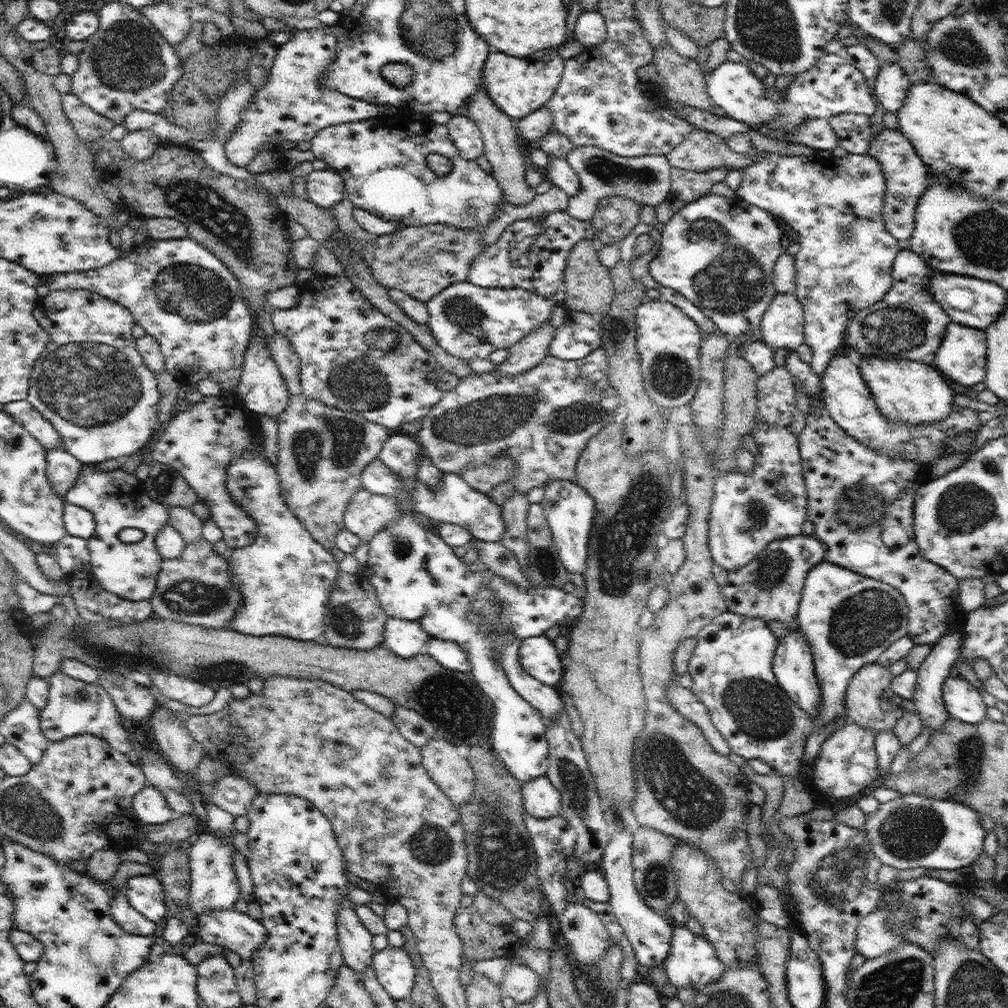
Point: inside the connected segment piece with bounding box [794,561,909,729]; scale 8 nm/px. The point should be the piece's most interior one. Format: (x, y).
(849, 620)

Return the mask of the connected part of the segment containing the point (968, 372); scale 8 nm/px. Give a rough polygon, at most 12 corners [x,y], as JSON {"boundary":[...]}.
{"boundary":[[950,322],[933,365],[954,382],[985,381],[984,330]]}

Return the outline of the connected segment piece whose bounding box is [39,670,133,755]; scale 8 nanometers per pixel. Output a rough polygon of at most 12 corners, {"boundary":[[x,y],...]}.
{"boundary":[[58,670],[40,729],[59,742],[89,733],[124,755],[128,724],[110,694]]}

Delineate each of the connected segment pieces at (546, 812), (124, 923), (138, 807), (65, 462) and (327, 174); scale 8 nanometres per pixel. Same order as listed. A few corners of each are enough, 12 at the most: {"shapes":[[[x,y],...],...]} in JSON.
{"shapes":[[[545,775],[522,785],[525,811],[560,814],[561,795]],[[124,890],[110,902],[114,921],[128,933],[150,936],[156,925],[128,902]],[[145,787],[132,798],[144,824],[164,824],[176,815],[158,790]],[[64,447],[46,453],[47,477],[66,501],[82,462]],[[332,168],[313,170],[306,192],[314,204],[332,208],[346,195]]]}

